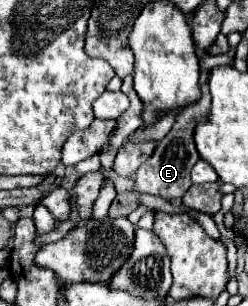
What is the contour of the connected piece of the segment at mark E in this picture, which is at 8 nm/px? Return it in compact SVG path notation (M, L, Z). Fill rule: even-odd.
M208 82L202 86L202 98L194 104L184 108L178 116L176 122L172 126L172 130L158 142L154 154L140 166L140 170L136 172L134 178L134 188L132 192L126 194L118 194L108 210L108 218L120 218L120 216L128 216L130 212L134 212L138 206L142 206L138 194L152 194L152 196L160 196L164 200L174 200L174 198L182 198L186 194L186 190L190 188L190 170L192 166L200 160L198 150L194 146L194 128L202 122L208 120L210 116L210 92L208 92Z

